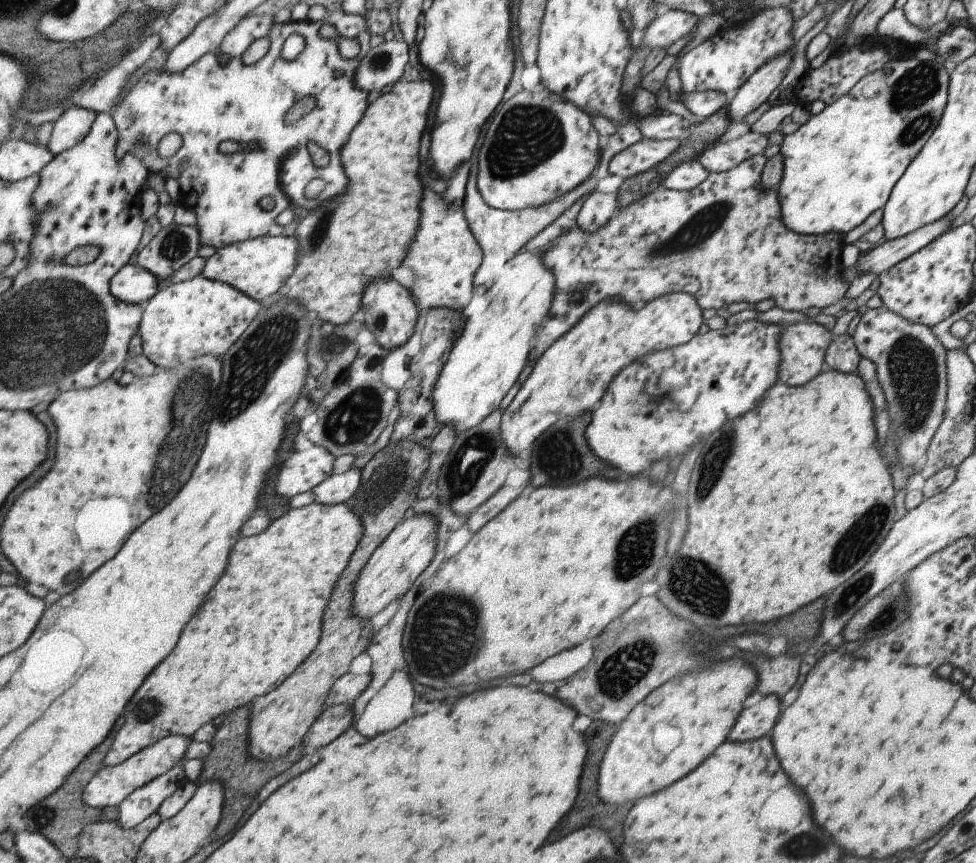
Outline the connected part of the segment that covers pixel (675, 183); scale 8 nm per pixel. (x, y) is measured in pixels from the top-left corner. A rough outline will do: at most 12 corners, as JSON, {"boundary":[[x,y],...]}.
{"boundary":[[697,159],[682,162],[661,188],[694,190],[708,176]]}

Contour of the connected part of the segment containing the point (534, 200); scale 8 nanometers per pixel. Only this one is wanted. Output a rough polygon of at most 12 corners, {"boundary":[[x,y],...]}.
{"boundary":[[541,83],[502,102],[478,192],[518,211],[592,175],[591,116]]}

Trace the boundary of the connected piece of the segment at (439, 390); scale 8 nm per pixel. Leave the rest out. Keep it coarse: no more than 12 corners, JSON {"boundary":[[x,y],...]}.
{"boundary":[[533,250],[500,268],[432,390],[456,435],[497,410],[548,318]]}

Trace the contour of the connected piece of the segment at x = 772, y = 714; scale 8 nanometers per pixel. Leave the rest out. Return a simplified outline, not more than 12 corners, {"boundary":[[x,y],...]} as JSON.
{"boundary":[[764,695],[742,711],[727,741],[769,735],[780,716],[780,698]]}

